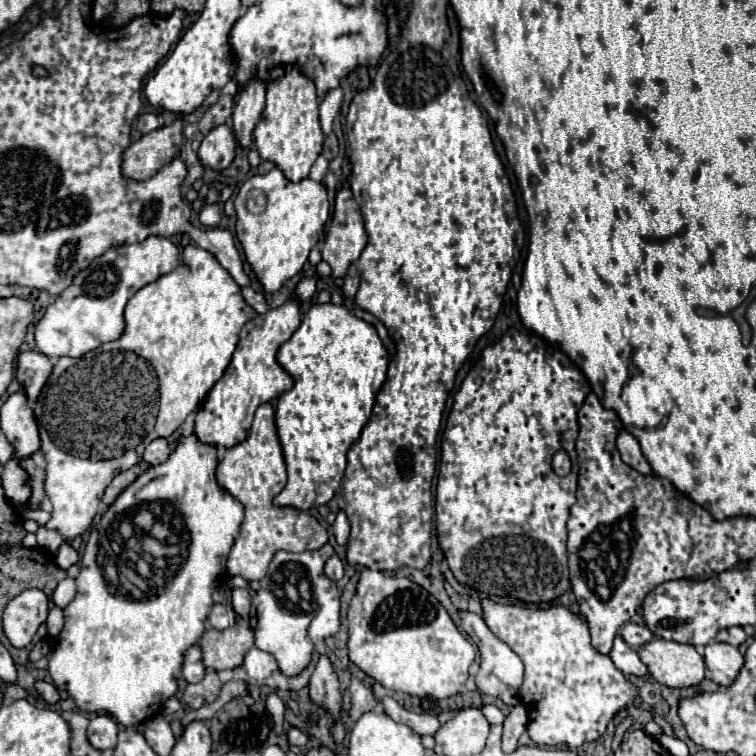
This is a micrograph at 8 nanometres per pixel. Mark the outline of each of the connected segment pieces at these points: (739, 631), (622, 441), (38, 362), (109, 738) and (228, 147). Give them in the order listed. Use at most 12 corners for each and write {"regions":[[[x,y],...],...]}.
{"regions":[[[726,627],[716,635],[738,647],[746,641],[742,627]],[[626,429],[620,431],[616,445],[624,463],[650,475],[636,441]],[[22,351],[16,381],[36,401],[52,373],[40,351]],[[94,715],[88,741],[96,749],[112,749],[118,725],[110,715]],[[228,125],[204,137],[198,157],[224,171],[234,161],[236,139]]]}

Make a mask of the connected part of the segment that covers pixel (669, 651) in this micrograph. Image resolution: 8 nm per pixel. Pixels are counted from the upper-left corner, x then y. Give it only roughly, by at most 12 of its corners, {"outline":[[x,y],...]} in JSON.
{"outline":[[652,639],[638,649],[650,675],[668,687],[704,679],[694,645]]}

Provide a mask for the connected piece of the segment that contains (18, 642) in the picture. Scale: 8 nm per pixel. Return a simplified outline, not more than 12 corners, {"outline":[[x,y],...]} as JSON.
{"outline":[[40,589],[22,591],[4,609],[4,633],[28,647],[48,615]]}

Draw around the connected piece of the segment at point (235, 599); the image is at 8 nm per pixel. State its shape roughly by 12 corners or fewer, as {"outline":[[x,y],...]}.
{"outline":[[234,589],[232,603],[240,617],[250,615],[248,589]]}

